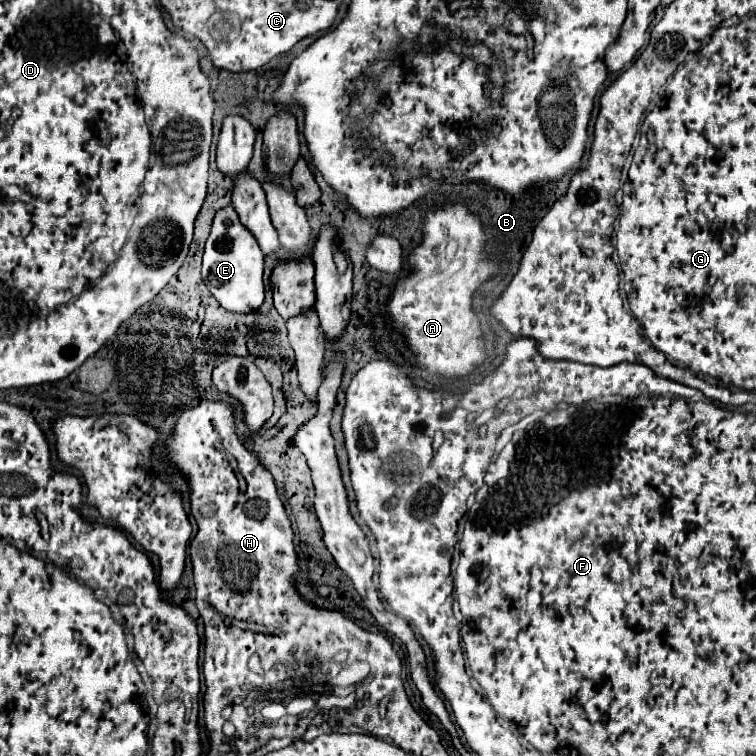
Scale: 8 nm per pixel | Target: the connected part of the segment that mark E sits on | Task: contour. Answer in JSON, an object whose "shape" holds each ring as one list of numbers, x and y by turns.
{"shape":[[227,206,215,214,213,230,207,238,203,254,203,282,227,312,249,314,259,310,265,300,263,252,251,232,239,222,233,206]]}

